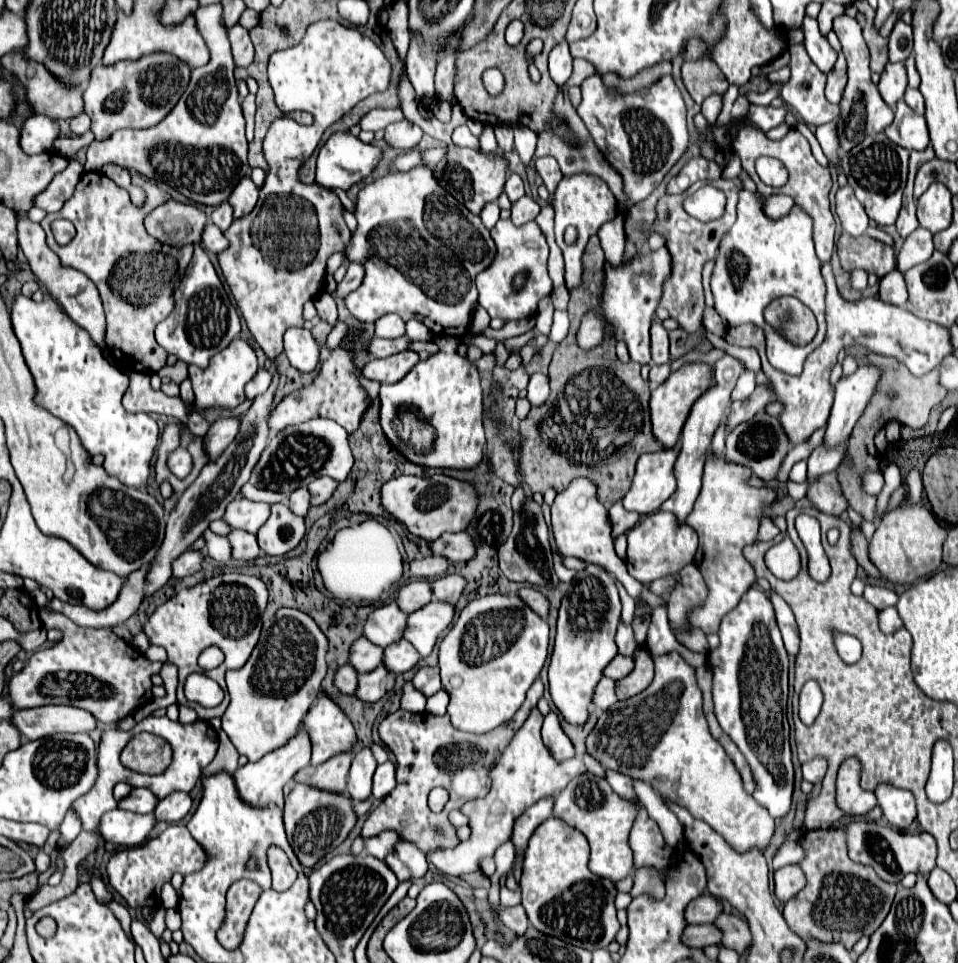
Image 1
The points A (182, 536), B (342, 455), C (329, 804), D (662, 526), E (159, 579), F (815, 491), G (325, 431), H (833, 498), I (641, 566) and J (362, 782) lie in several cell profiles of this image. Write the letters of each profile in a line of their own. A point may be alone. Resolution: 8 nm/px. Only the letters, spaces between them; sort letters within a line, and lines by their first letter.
A E
B G
C
D I
F H
J

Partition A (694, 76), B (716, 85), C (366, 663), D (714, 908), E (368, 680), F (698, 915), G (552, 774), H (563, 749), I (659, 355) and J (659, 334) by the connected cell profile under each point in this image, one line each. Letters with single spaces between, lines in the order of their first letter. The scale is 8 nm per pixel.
A B
C
D F
E
G
H
I J

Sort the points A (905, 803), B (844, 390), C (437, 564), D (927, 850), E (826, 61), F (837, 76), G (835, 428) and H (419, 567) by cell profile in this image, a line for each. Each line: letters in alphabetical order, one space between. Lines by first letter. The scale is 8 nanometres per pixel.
A
B G
C H
D
E
F

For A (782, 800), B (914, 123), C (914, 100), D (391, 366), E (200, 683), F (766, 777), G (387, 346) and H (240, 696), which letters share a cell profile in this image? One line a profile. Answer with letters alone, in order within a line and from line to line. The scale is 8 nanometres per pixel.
A F
B
C
D
E
G
H

